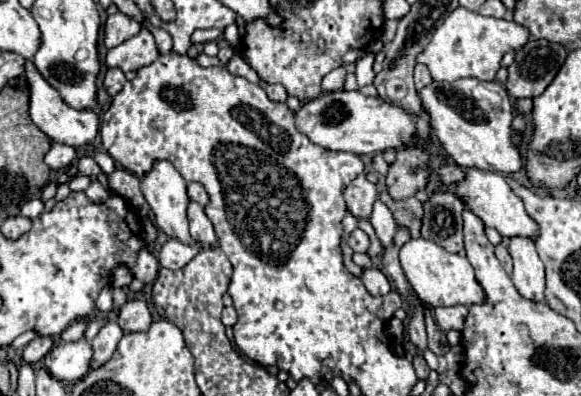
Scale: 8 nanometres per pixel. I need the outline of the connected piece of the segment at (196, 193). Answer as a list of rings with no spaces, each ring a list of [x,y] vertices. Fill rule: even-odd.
[[[190,182],[188,184],[188,196],[190,196],[190,200],[198,202],[200,206],[206,206],[208,204],[208,194],[202,188],[202,184],[198,184],[198,182]]]

